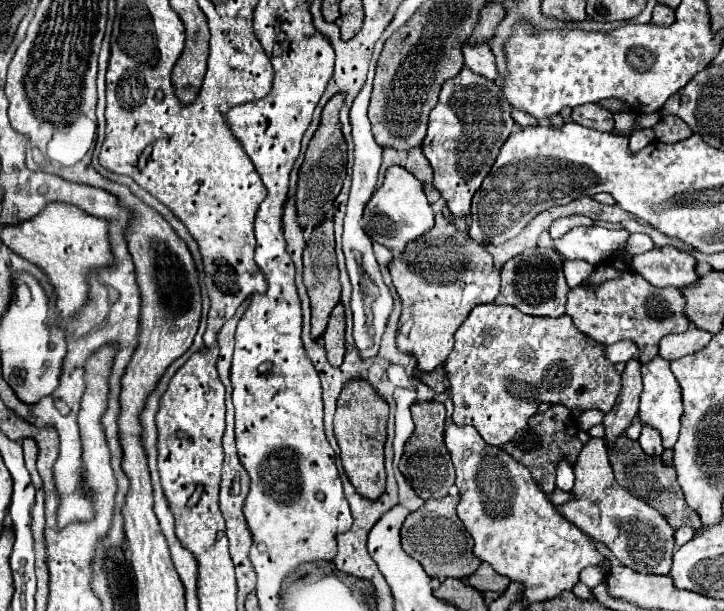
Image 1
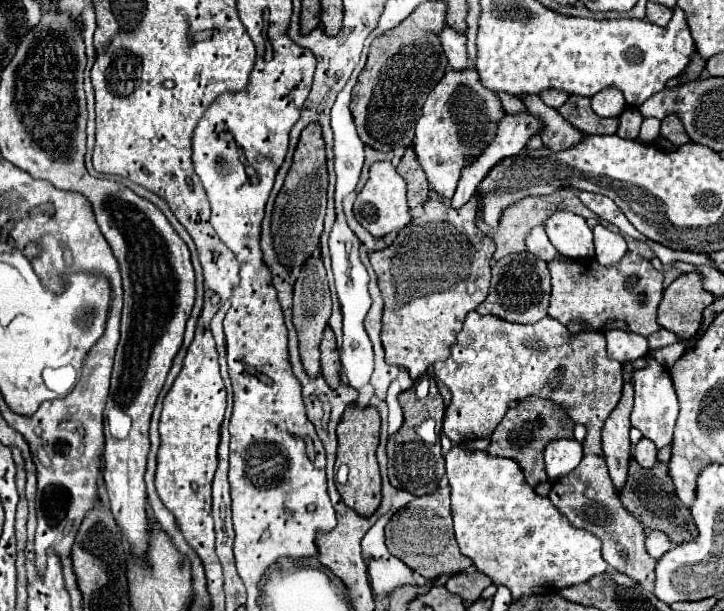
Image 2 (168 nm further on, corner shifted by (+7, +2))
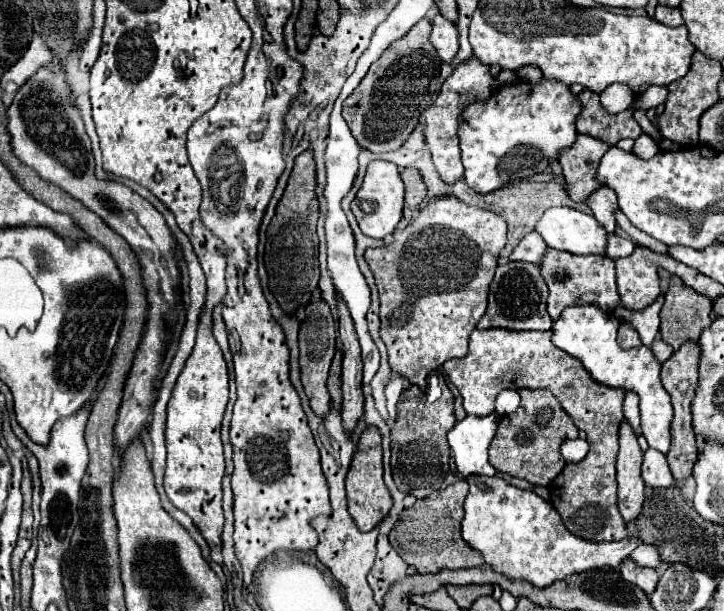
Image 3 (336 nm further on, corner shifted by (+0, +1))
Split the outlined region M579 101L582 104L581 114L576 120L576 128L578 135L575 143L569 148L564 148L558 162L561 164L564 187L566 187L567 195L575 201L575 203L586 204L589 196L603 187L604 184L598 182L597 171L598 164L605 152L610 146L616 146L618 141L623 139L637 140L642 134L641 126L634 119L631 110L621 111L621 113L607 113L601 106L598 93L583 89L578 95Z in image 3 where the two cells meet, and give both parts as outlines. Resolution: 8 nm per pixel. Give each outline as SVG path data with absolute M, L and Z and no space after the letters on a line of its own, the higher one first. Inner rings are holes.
M583 89L578 98L582 104L576 120L578 133L604 141L608 146L616 146L623 139L637 140L641 136L641 126L631 110L607 113L601 106L599 94L588 89Z
M578 133L574 145L564 148L563 152L561 152L558 162L561 164L564 176L563 184L566 187L567 195L575 203L586 204L589 196L604 186L597 180L597 171L601 158L609 148L610 146L606 145L604 141Z

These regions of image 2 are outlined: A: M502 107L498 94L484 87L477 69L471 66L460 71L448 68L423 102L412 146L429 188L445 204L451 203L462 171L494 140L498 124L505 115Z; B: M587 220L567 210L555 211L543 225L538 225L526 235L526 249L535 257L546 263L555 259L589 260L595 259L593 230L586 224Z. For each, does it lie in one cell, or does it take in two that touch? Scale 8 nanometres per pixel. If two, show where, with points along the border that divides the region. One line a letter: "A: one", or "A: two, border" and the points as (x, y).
A: one
B: two, border (543, 225), (551, 245), (564, 257)

